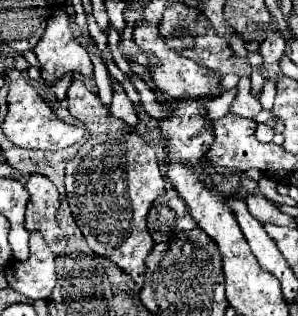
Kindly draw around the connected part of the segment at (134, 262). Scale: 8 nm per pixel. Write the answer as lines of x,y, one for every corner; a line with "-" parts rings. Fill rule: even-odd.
83,80
71,82
67,104
71,116
81,120
89,134
77,156
67,162
65,168
67,202
73,218
93,252
113,260
119,268
131,274
139,286
143,286
145,258
155,244
145,218
153,200
161,196
167,186
155,150
143,140
137,128
113,118
109,108
85,86

